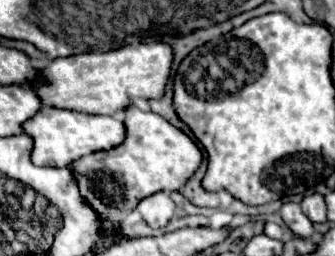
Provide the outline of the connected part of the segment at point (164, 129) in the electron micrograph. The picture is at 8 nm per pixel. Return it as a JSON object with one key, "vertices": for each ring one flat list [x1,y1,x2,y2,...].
{"vertices":[[129,106,125,128,127,138,121,146,89,154,81,162,73,164,73,172,81,182,81,194,85,194,85,200,97,210,97,214,101,214,101,218,113,218,113,222,121,222,125,214,149,194,181,190,203,162,199,146,159,114,141,112,139,108]]}

